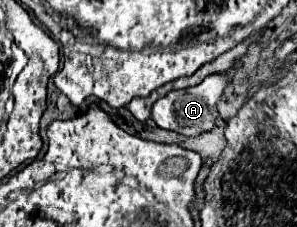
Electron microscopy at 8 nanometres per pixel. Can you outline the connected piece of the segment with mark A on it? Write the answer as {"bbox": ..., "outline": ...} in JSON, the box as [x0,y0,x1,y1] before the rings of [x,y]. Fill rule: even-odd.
{"bbox":[152,74,232,136],"outline":[[[210,74],[208,78],[204,78],[198,86],[192,88],[184,88],[184,90],[172,90],[166,96],[162,96],[158,102],[154,102],[152,106],[152,118],[156,120],[156,124],[164,130],[174,130],[178,134],[184,136],[198,136],[202,132],[208,132],[214,128],[216,120],[218,120],[218,100],[222,100],[226,86],[232,84],[232,74]]]}

